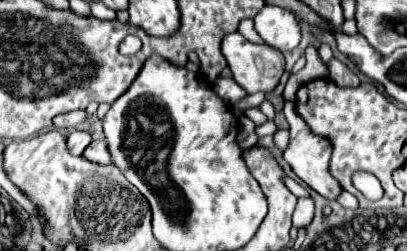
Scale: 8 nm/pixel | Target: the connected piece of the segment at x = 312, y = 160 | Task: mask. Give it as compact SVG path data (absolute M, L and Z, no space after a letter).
M292 101L284 103L284 115L286 115L286 121L290 123L290 147L284 151L284 159L290 163L290 167L294 169L294 173L302 181L306 181L314 191L318 191L322 197L326 197L330 201L336 201L336 197L344 189L342 189L340 181L336 177L332 177L330 171L328 171L330 157L332 157L332 145L324 137L314 137L310 133L310 129L306 129L306 123L302 121L302 117L298 117Z

